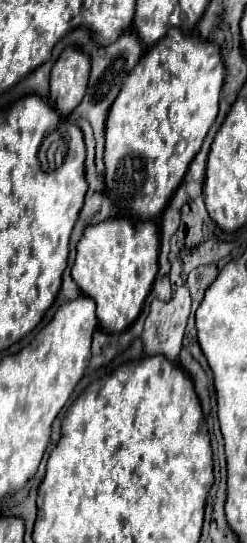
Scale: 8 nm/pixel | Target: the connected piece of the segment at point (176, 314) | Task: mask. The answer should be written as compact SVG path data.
M187 286L177 288L171 300L167 302L159 298L151 302L151 312L145 320L145 330L141 336L147 356L163 354L169 360L175 360L179 356L189 318L189 308L191 298Z

